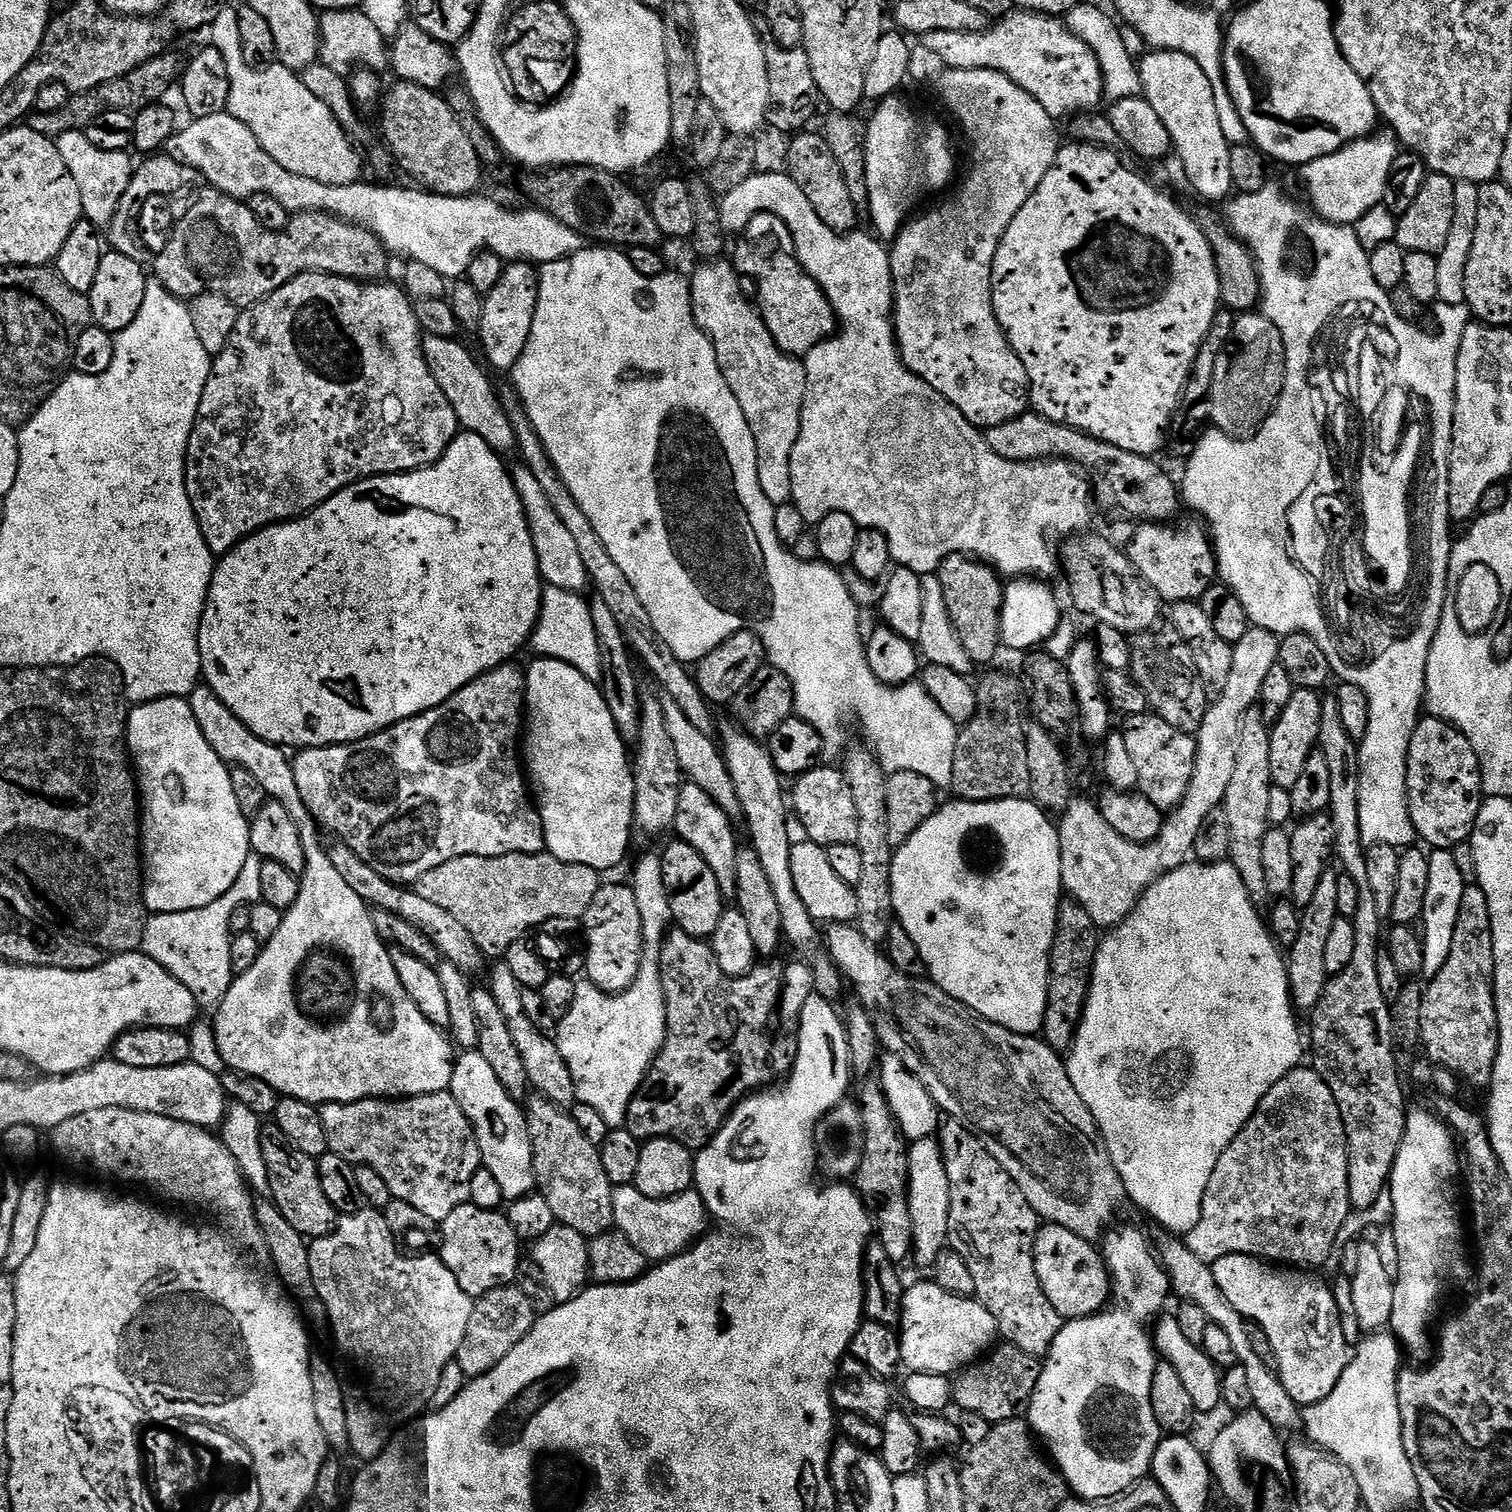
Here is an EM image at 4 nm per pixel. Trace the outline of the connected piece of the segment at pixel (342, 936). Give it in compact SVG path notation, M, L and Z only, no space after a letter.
M197 685L188 701L210 748L225 764L249 770L269 799L285 807L297 825L304 847L304 870L297 901L284 912L278 934L261 947L258 962L254 962L246 974L233 979L228 993L215 1009L217 1046L225 1065L231 1071L254 1074L254 1078L270 1082L281 1097L293 1096L317 1106L449 1091L454 1045L441 1029L426 1022L426 1018L422 1018L422 1010L410 1002L398 978L398 970L394 970L389 945L380 940L378 930L374 930L369 905L358 898L350 886L346 886L342 874L334 870L334 862L330 862L327 851L323 847L320 849L321 829L298 791L287 751L258 738L208 685Z

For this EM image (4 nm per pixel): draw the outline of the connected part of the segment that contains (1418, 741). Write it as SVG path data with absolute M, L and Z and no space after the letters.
M1425 715L1421 718L1416 723L1408 747L1406 790L1412 825L1417 837L1425 840L1423 843L1429 849L1450 850L1471 841L1484 783L1480 777L1478 754L1474 754L1474 746L1470 746L1466 734L1437 716Z

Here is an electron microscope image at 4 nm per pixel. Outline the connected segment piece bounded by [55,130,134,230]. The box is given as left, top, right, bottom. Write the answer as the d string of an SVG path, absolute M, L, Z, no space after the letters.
M87 131L71 132L55 137L58 154L62 154L62 162L66 162L66 170L74 174L74 182L78 182L78 194L82 194L84 207L83 219L104 230L116 217L118 206L122 202L122 194L126 194L126 186L130 186L134 163L128 152L114 150L98 150L94 142L90 142Z

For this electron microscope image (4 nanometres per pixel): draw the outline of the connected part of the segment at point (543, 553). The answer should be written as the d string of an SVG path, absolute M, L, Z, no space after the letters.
M526 466L519 467L511 469L512 481L518 490L518 498L522 502L526 522L530 526L530 538L534 540L534 554L538 554L538 570L541 581L549 588L577 594L583 593L585 591L583 588L587 589L590 581L586 574L586 566L578 551L578 545L574 543L573 536L566 531L566 525L562 523L562 518L558 518L558 513L554 511L554 505L546 499L546 493L538 483L538 478L534 478L534 474L530 474L530 470Z

